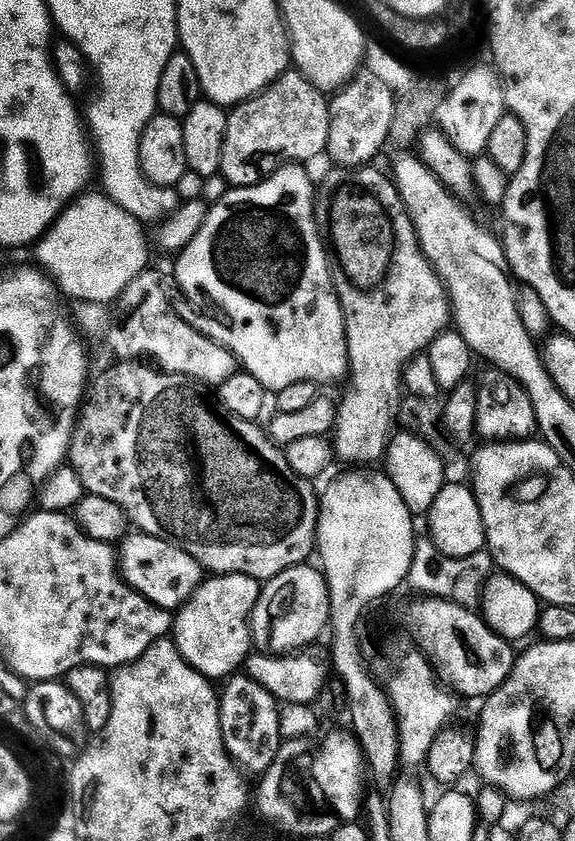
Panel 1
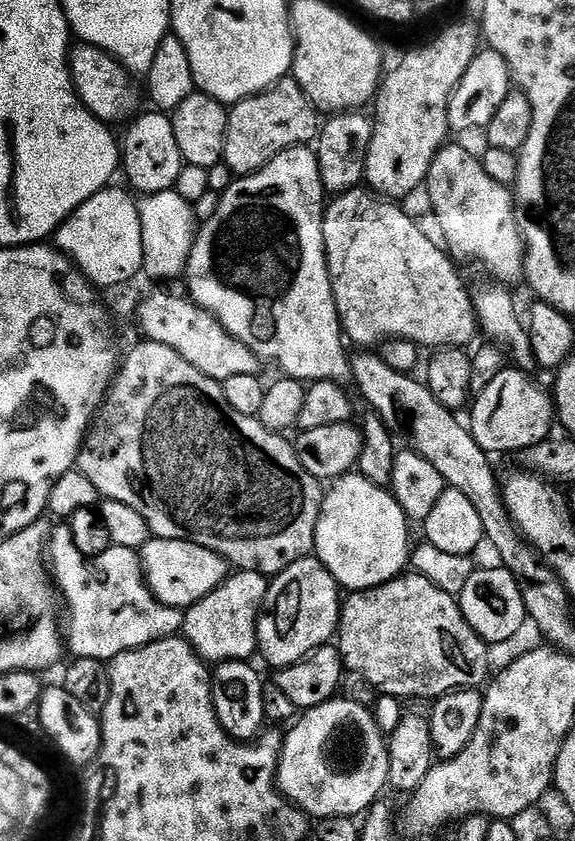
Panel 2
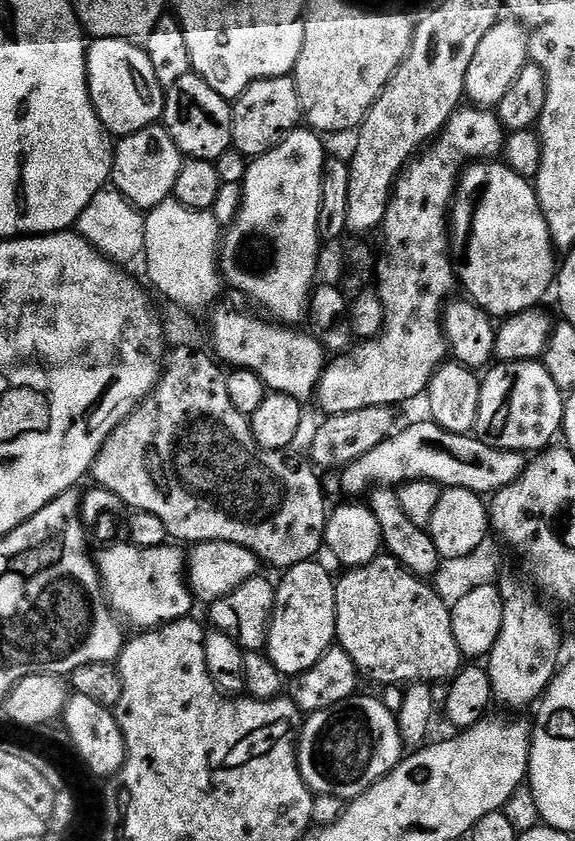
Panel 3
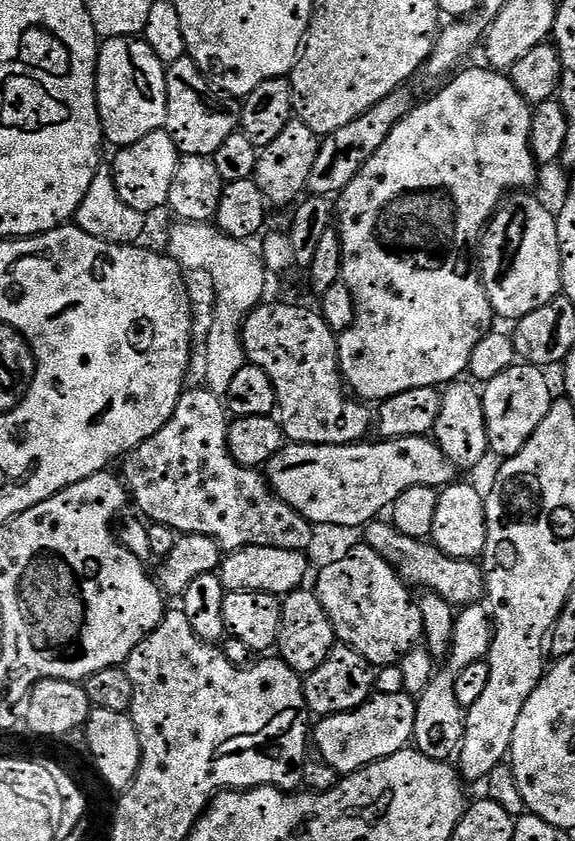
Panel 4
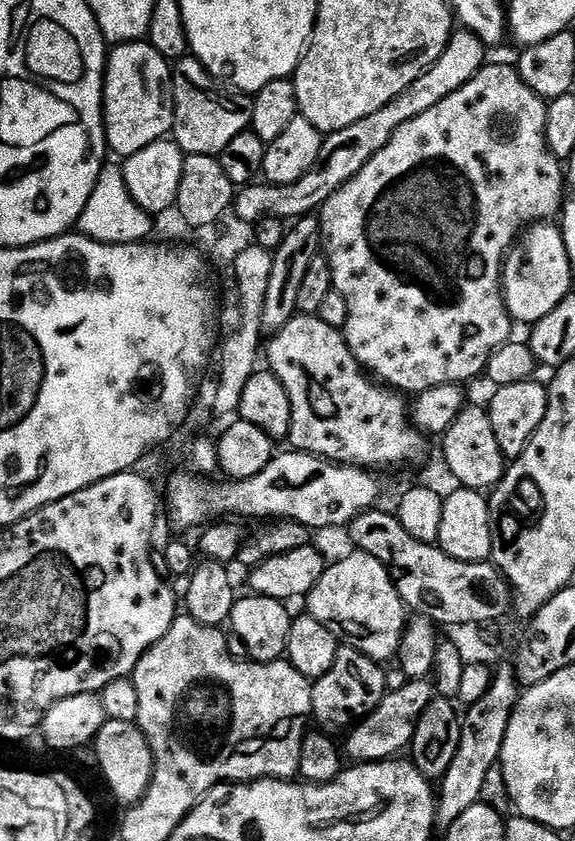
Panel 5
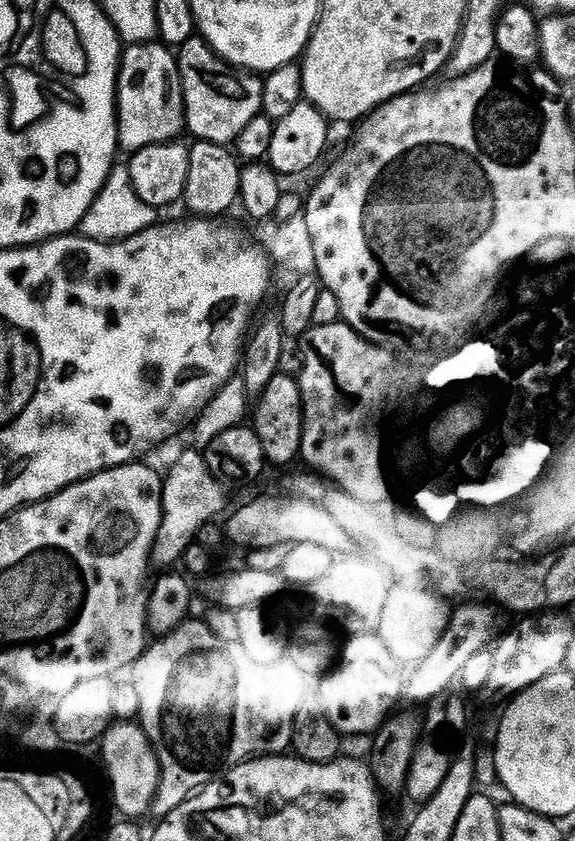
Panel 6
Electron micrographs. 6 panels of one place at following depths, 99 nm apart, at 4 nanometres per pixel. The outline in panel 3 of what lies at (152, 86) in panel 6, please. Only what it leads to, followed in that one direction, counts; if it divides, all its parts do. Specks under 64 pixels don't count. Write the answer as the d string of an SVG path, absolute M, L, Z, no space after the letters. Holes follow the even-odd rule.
M118 38L93 39L88 45L88 89L94 110L109 137L123 138L138 134L138 130L161 123L166 89L158 82L158 74L154 74L154 62L150 62L147 51L139 43Z

